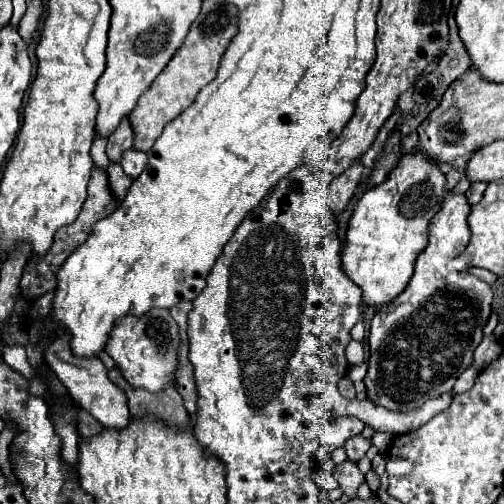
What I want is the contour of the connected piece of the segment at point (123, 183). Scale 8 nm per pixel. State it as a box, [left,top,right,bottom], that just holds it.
[106,164,132,202]

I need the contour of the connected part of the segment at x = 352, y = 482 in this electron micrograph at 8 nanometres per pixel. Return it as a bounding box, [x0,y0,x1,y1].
[334,460,364,498]

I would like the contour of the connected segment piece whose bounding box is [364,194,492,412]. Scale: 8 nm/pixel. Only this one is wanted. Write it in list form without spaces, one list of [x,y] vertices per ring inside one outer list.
[[[448,194],[442,210],[432,218],[428,246],[416,260],[414,276],[410,278],[406,290],[398,294],[386,306],[380,306],[370,324],[370,358],[368,372],[364,378],[368,400],[384,406],[392,412],[410,412],[420,408],[426,400],[444,394],[454,388],[456,378],[472,364],[474,348],[482,340],[482,328],[492,312],[492,288],[480,278],[468,272],[448,270],[450,258],[462,254],[470,242],[470,226],[468,226],[470,204],[466,196]]]

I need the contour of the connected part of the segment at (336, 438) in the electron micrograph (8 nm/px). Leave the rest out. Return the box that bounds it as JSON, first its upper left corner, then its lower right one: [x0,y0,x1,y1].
[320,416,364,452]

